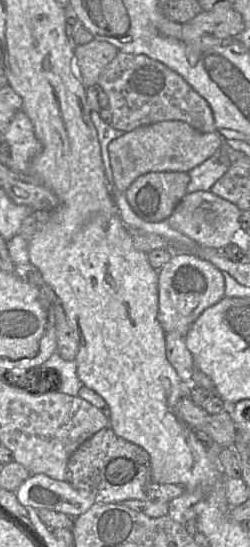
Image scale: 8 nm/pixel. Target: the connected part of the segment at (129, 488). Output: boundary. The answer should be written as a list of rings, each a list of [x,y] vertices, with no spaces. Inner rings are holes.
[[[110,426],[96,432],[76,449],[68,460],[67,469],[68,482],[79,491],[94,494],[97,503],[116,503],[129,499],[169,503],[186,492],[182,484],[161,484],[153,480],[148,452],[119,437]]]

